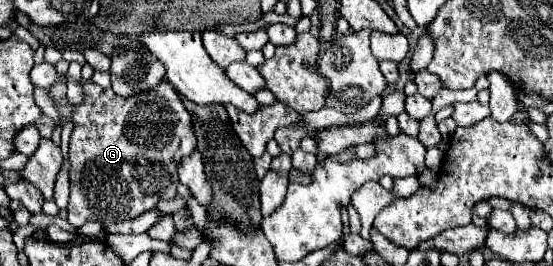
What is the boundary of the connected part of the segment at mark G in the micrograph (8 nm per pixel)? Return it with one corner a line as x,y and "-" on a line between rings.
163,77
159,85
149,91
119,97
113,89
103,89
93,81
81,79
83,85
83,101
73,105
71,121
73,131
69,139
69,185
71,197
67,205
67,221
73,227
81,227
85,221
93,219
101,225
113,225
121,221
129,221
149,209
157,207
161,199
173,199
177,195
175,187
177,179
177,163
181,157
189,155
195,149
195,133
193,133
193,119
185,109
179,91
173,83

